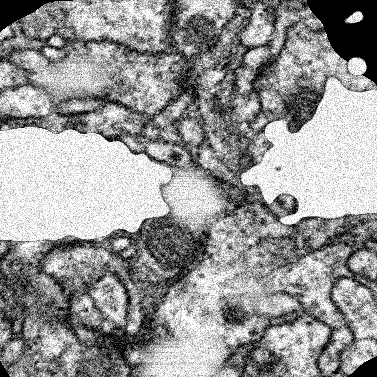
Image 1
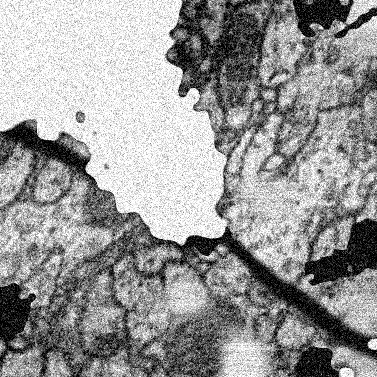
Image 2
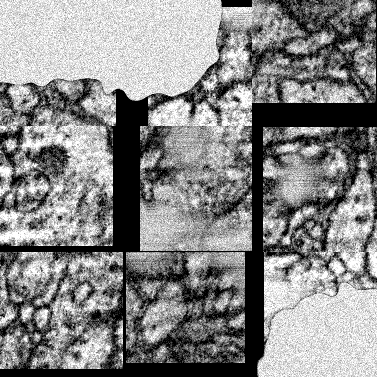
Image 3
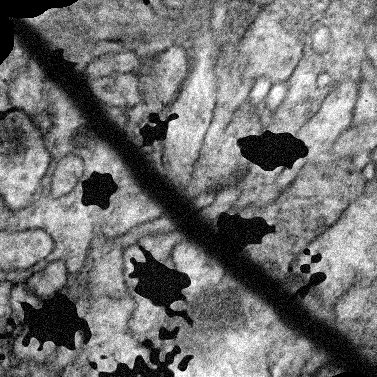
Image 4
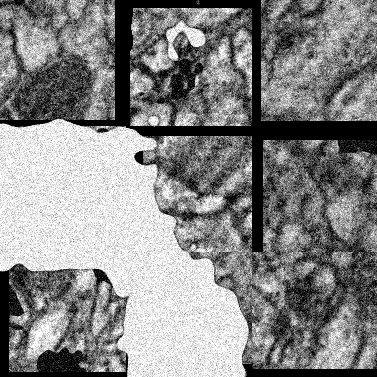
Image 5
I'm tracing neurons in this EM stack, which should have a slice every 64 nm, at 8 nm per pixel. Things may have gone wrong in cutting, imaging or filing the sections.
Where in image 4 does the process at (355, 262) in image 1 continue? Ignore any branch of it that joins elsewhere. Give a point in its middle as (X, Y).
(51, 282)

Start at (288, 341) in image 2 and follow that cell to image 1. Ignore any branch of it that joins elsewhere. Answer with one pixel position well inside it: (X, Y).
(257, 32)

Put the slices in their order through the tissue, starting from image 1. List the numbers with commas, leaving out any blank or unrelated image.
1, 4, 3, 5, 2

